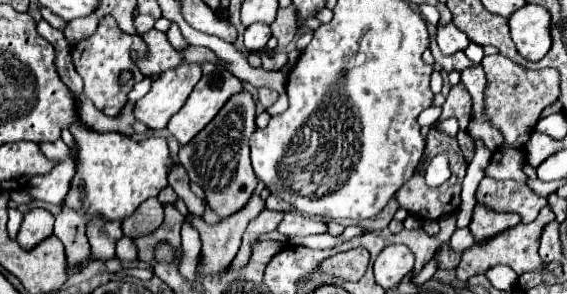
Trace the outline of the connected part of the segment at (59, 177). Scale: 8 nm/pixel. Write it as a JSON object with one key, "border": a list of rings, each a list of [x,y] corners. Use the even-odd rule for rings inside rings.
{"border":[[[58,139],[58,143],[40,143],[40,149],[44,151],[44,155],[54,161],[54,167],[48,175],[38,175],[32,177],[28,183],[28,193],[36,199],[48,201],[48,203],[62,203],[62,199],[66,197],[70,179],[74,175],[74,155],[70,151],[70,147],[66,147],[66,143],[62,139]]]}

